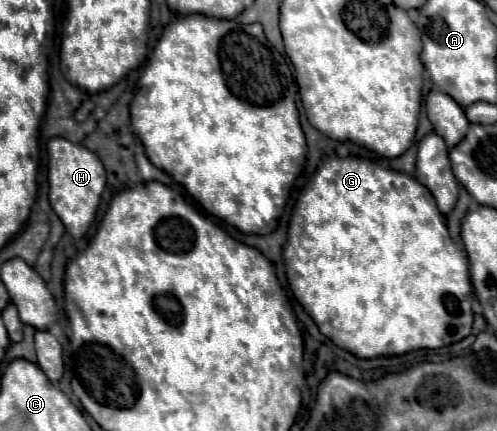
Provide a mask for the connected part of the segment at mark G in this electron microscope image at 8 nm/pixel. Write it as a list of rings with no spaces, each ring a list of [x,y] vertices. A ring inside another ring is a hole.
[[[327,157],[327,159],[323,159],[323,163],[319,165],[311,183],[303,189],[303,193],[293,209],[293,215],[289,221],[289,237],[287,237],[287,245],[283,249],[283,259],[285,259],[285,273],[287,273],[289,287],[291,287],[293,295],[297,297],[297,301],[303,305],[303,309],[317,323],[319,331],[325,337],[329,337],[335,345],[343,347],[345,351],[349,351],[361,359],[403,355],[403,353],[417,351],[417,349],[437,349],[437,347],[457,343],[457,341],[465,339],[467,335],[471,335],[473,287],[471,287],[471,277],[469,277],[467,253],[461,251],[449,237],[449,231],[445,225],[445,215],[439,213],[429,189],[407,173],[385,169],[385,167],[377,165],[375,161],[359,159],[359,157],[347,157],[347,159]]]

